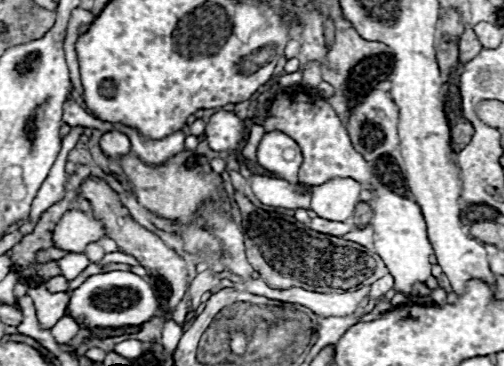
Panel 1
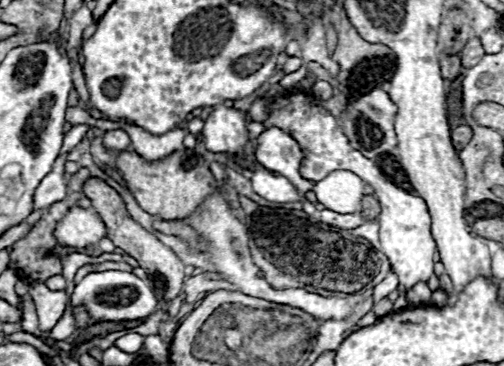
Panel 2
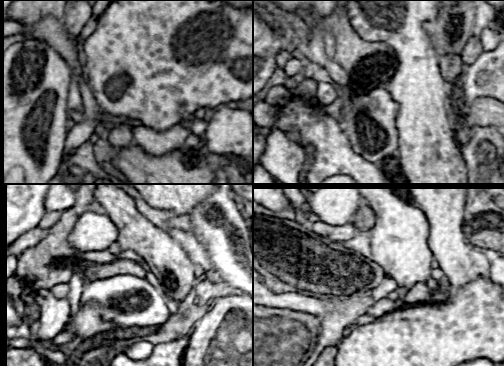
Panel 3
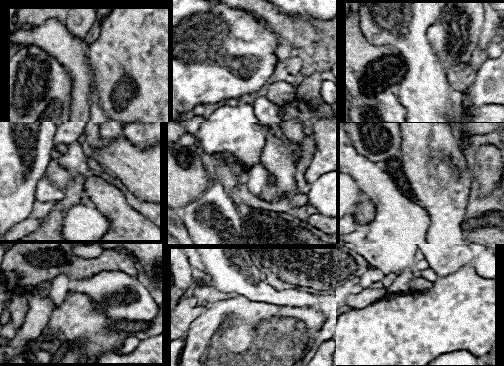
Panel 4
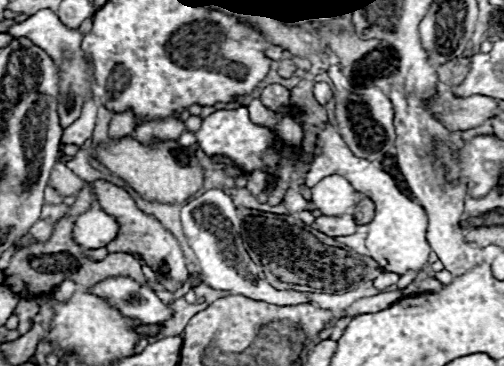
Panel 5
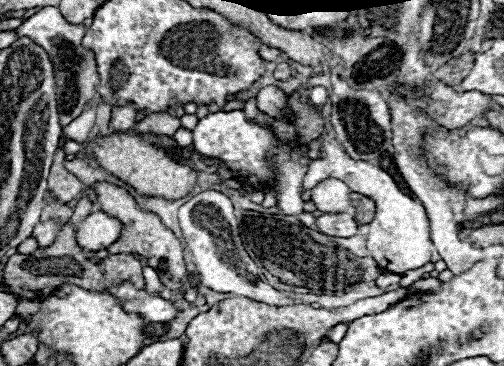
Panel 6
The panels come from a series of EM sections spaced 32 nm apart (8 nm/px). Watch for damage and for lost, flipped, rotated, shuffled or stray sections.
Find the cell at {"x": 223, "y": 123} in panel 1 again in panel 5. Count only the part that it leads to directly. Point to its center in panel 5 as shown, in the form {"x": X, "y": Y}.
{"x": 230, "y": 133}

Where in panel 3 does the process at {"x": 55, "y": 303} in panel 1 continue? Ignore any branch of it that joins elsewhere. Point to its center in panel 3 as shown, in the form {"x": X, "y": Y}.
{"x": 54, "y": 312}

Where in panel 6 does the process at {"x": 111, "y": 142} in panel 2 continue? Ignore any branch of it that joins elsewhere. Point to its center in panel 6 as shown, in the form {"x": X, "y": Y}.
{"x": 124, "y": 120}

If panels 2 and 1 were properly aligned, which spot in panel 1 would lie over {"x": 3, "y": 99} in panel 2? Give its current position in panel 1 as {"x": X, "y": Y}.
{"x": 0, "y": 98}

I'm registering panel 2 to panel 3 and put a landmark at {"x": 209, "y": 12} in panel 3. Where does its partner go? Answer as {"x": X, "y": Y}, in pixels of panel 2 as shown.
{"x": 207, "y": 11}

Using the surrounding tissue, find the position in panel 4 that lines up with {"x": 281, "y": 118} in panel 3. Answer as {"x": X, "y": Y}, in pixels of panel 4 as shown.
{"x": 285, "y": 114}

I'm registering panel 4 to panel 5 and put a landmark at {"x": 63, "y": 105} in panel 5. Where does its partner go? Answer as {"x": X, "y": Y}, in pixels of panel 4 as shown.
{"x": 73, "y": 115}

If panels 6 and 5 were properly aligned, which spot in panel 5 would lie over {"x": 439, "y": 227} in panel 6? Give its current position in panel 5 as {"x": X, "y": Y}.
{"x": 435, "y": 228}

